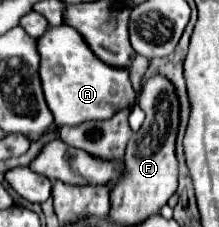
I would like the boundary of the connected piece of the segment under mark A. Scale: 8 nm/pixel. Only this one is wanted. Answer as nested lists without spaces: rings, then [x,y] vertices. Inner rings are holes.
[[[50,26],[46,30],[46,34],[36,40],[36,48],[40,54],[40,70],[38,72],[40,72],[40,80],[42,80],[44,98],[46,98],[46,104],[58,126],[64,126],[64,124],[74,126],[74,124],[80,124],[86,120],[108,120],[120,108],[134,106],[136,96],[134,96],[134,90],[130,88],[130,80],[128,80],[126,72],[100,64],[100,60],[82,44],[82,36],[78,36],[78,32],[74,32],[74,28],[70,30],[64,26]]]

